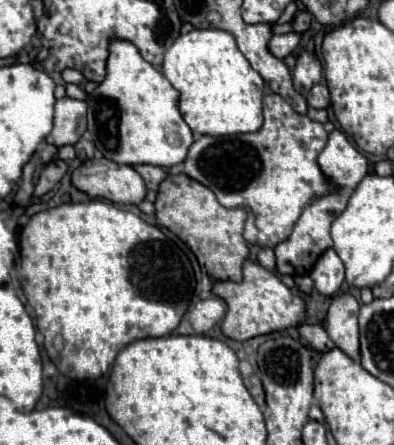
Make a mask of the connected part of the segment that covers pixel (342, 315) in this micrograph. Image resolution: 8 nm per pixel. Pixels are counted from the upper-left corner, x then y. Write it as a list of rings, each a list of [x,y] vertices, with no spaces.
[[[344,293],[332,301],[326,317],[326,331],[330,339],[336,343],[338,349],[342,349],[354,361],[360,361],[358,311],[360,303],[352,295]]]

